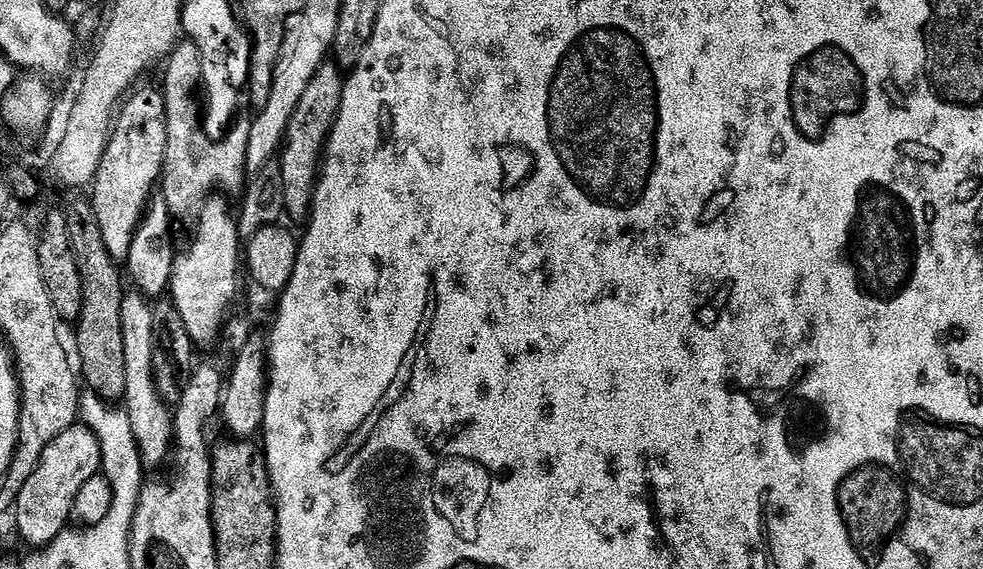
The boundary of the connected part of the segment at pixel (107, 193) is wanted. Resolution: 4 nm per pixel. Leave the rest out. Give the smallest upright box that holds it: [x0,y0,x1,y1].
[91,110,168,258]

